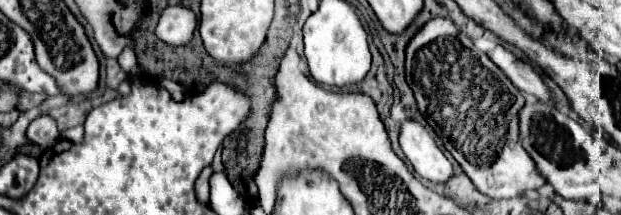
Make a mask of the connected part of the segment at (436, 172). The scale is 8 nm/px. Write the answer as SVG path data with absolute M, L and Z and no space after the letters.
M405 120L401 124L399 144L411 166L421 178L427 178L431 182L447 182L451 178L453 168L451 162L445 158L445 154L435 146L433 138L427 134L427 130L413 120Z

